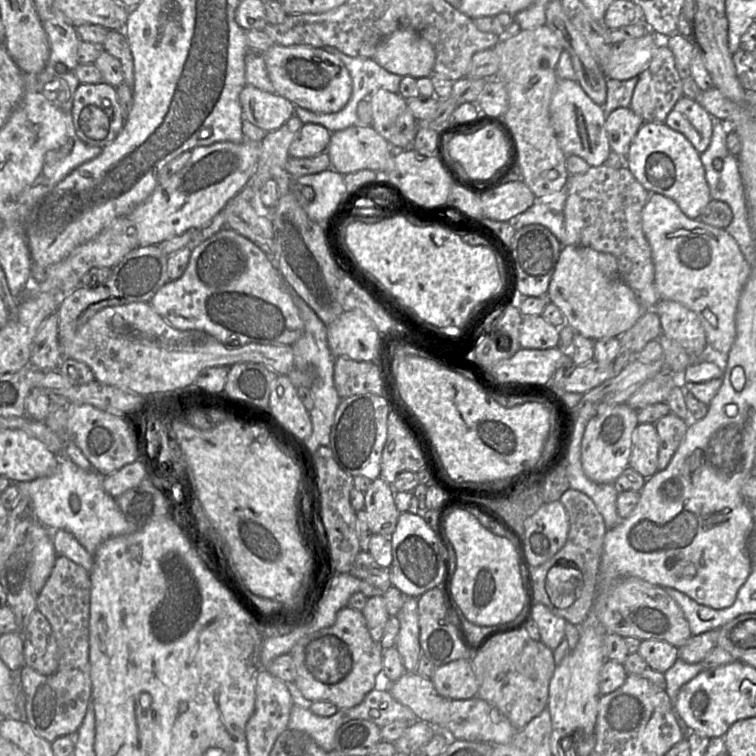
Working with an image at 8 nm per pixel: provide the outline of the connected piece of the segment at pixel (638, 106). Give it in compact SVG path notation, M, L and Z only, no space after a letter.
M659 43L653 51L650 63L638 75L630 108L644 122L665 123L667 115L682 96L682 79L676 69L674 55L666 44Z

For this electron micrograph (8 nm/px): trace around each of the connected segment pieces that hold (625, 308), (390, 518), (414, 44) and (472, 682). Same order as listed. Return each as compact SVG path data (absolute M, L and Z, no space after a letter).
M563 246L560 255L555 266L555 270L551 277L549 288L547 292L547 299L549 302L556 305L561 313L564 315L565 324L572 327L575 333L584 336L585 338L589 338L593 341L600 340L600 339L608 339L608 338L618 338L627 330L629 330L637 320L647 311L652 309L644 309L638 302L635 293L622 281L618 272L618 264L616 258L604 252L598 252L588 247L584 246Z
M379 477L365 492L364 510L373 534L391 537L400 515L391 484Z
M399 28L376 48L373 59L390 73L415 79L433 74L435 50L410 28Z
M458 659L436 667L431 682L445 699L466 700L477 696L478 682L471 659Z

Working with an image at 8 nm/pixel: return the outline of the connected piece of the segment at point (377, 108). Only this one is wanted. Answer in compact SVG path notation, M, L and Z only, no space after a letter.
M379 89L371 94L372 128L382 136L394 151L411 147L418 121L408 108L407 101L398 93Z

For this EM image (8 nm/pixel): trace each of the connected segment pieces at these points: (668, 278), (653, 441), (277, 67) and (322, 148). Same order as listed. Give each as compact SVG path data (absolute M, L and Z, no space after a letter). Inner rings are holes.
M650 193L641 220L651 248L659 301L676 301L695 312L705 330L708 346L706 355L723 363L736 337L737 305L750 275L751 265L725 229L688 218L675 201L666 196ZM704 309L714 314L716 327L704 317Z
M638 424L632 433L629 466L644 478L654 475L657 469L659 437L655 424Z
M274 44L263 53L263 57L275 93L291 101L294 106L329 114L342 110L351 98L353 84L349 71L340 59L323 48Z
M304 124L289 147L289 157L309 158L326 152L330 138L331 132L325 127Z

